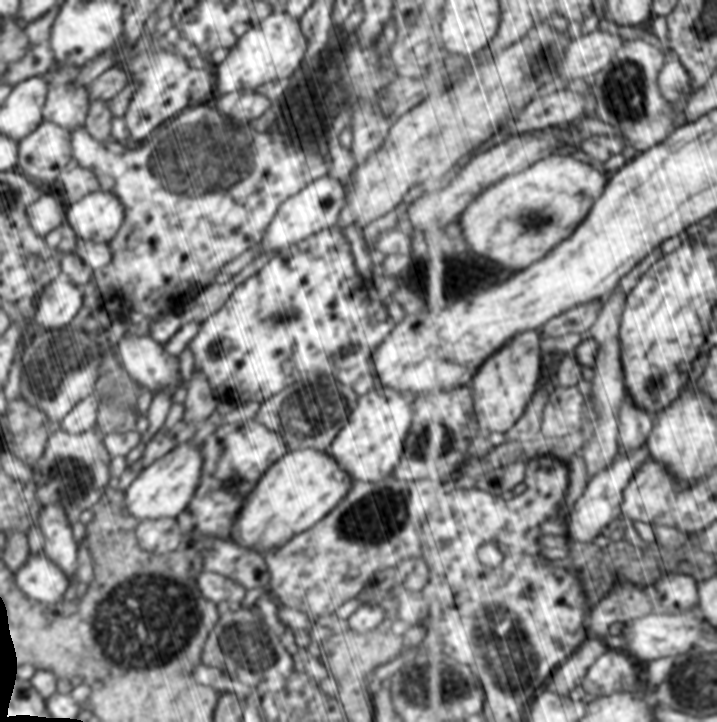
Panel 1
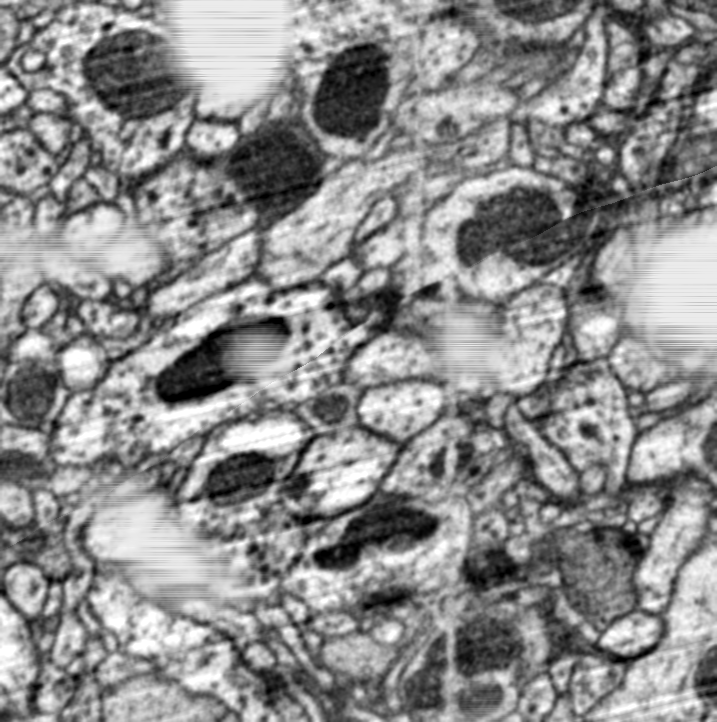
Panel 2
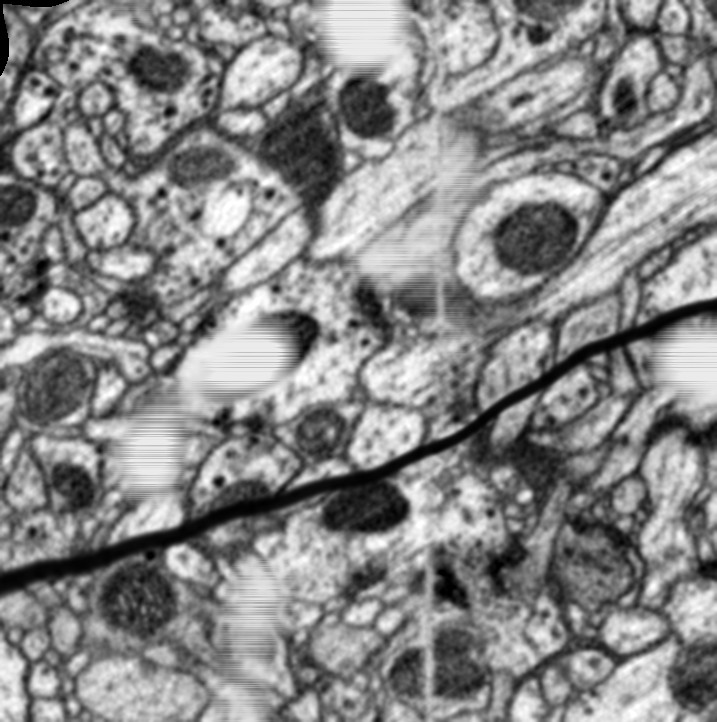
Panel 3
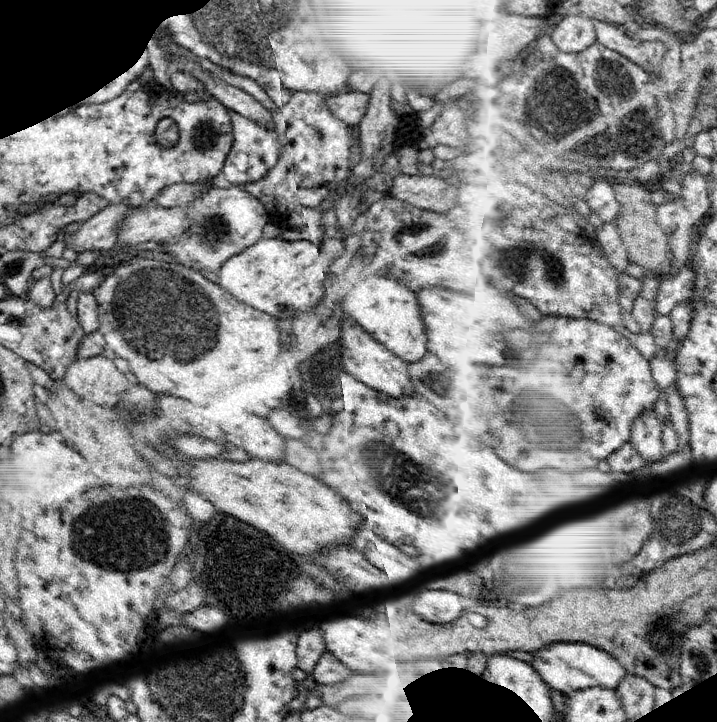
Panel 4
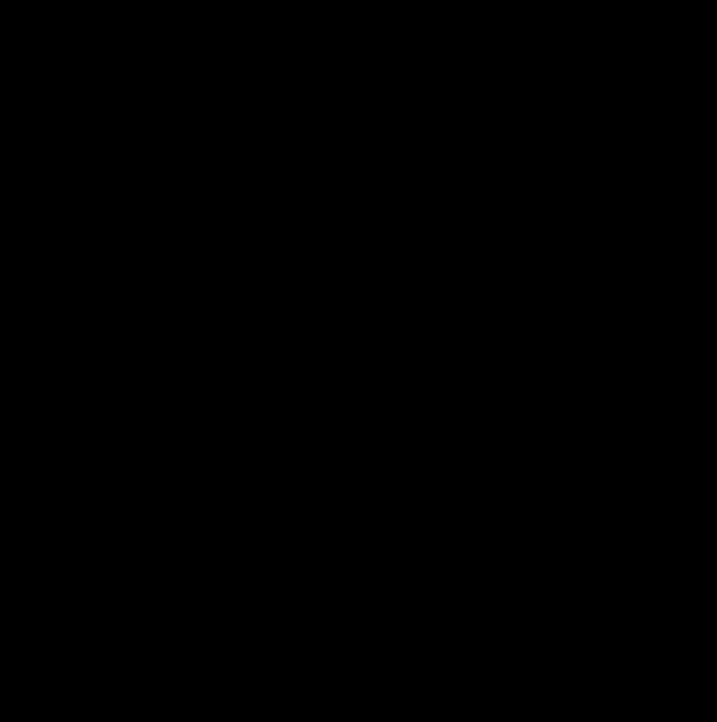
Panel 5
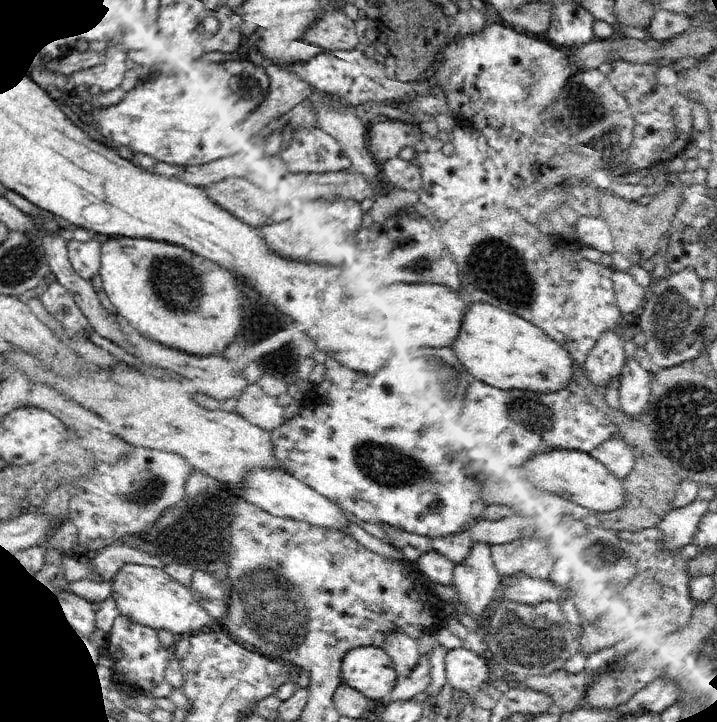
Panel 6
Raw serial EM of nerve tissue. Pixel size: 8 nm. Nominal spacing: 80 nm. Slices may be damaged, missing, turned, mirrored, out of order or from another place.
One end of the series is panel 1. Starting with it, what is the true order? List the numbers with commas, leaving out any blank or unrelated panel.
1, 6, 3, 2, 4

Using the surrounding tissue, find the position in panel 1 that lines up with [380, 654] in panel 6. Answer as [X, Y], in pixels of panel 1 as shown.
[109, 233]

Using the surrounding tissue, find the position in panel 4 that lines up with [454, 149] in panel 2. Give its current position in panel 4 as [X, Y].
[119, 406]

